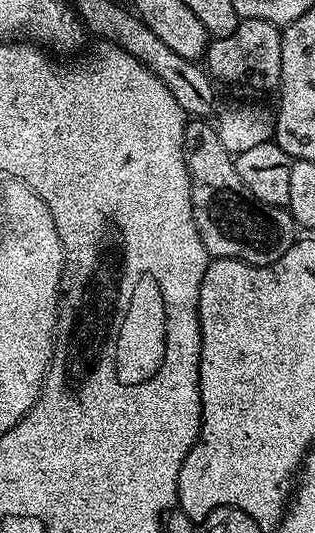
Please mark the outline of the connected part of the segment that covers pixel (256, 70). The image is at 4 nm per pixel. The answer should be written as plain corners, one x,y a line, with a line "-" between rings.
249,16
242,19
235,26
235,30
231,30
231,34
210,39
203,57
208,75
214,81
222,80
229,88
238,88
245,98
265,98
261,96
267,95
268,92
276,93
281,86
281,59
283,58
281,33
282,29
278,25
267,22
262,17

